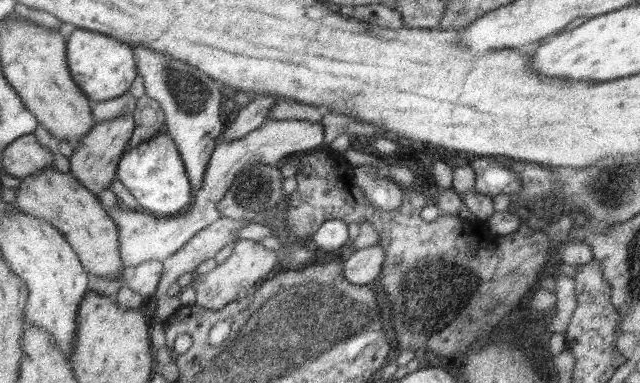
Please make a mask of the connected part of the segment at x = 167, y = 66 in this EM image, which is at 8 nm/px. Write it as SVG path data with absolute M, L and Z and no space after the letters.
M133 47L136 72L142 78L144 93L160 104L164 114L163 132L169 135L183 161L193 192L200 187L211 151L223 132L219 120L219 104L223 101L220 84L198 68L193 68L167 55L153 53L143 47Z

